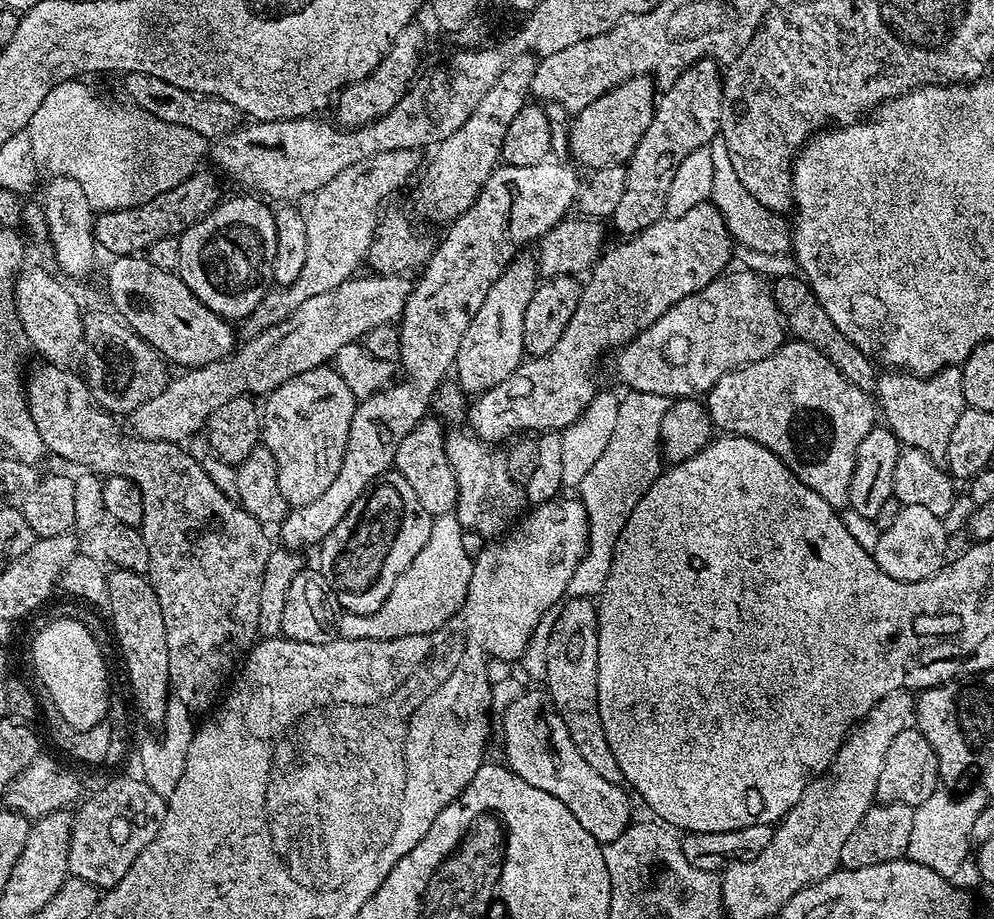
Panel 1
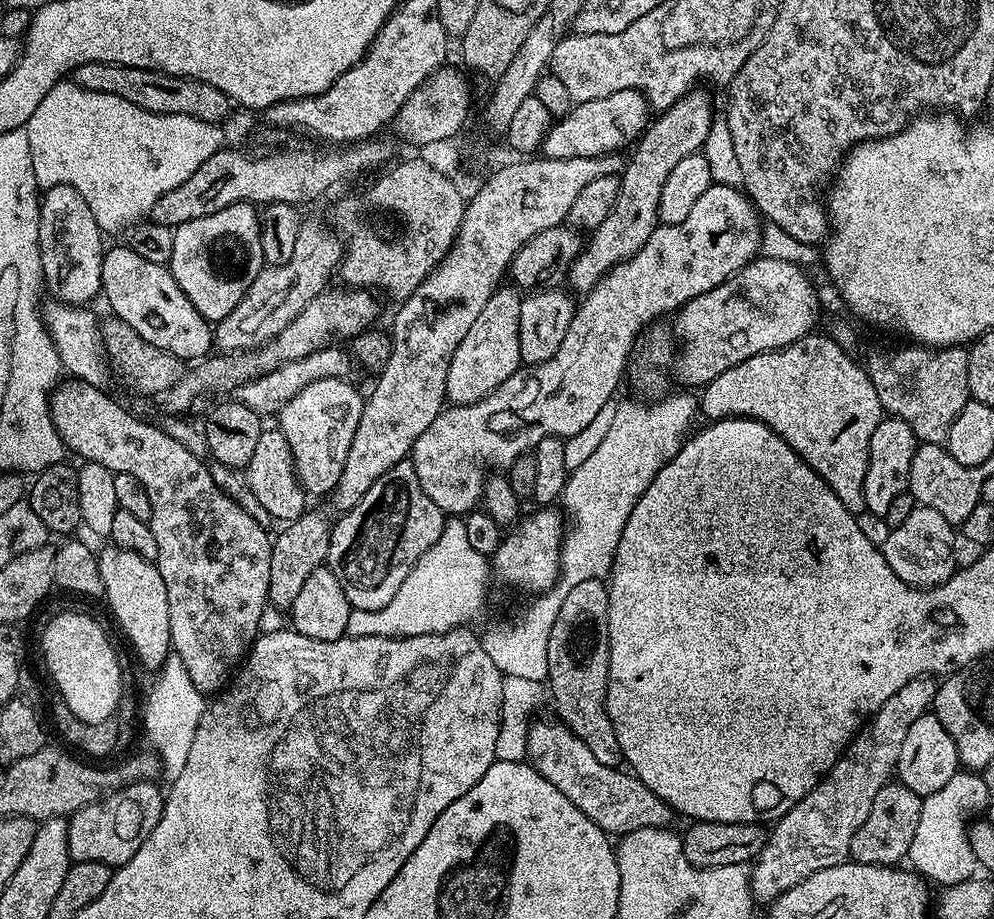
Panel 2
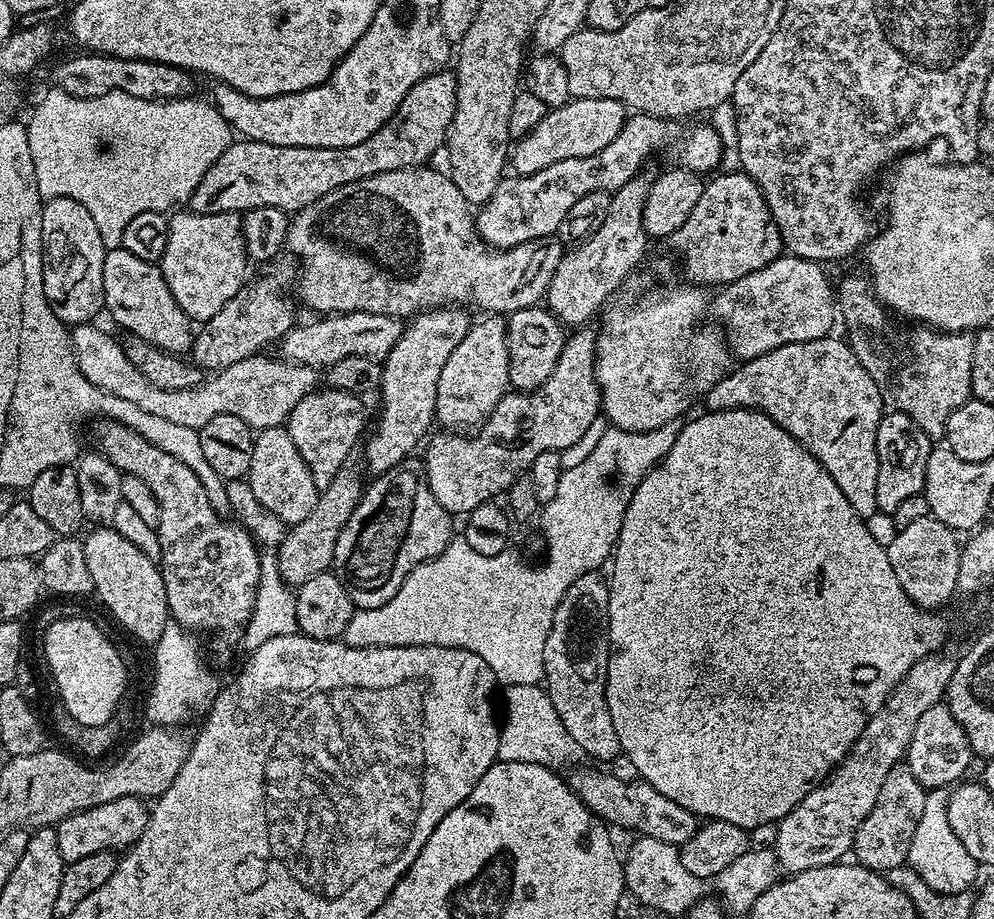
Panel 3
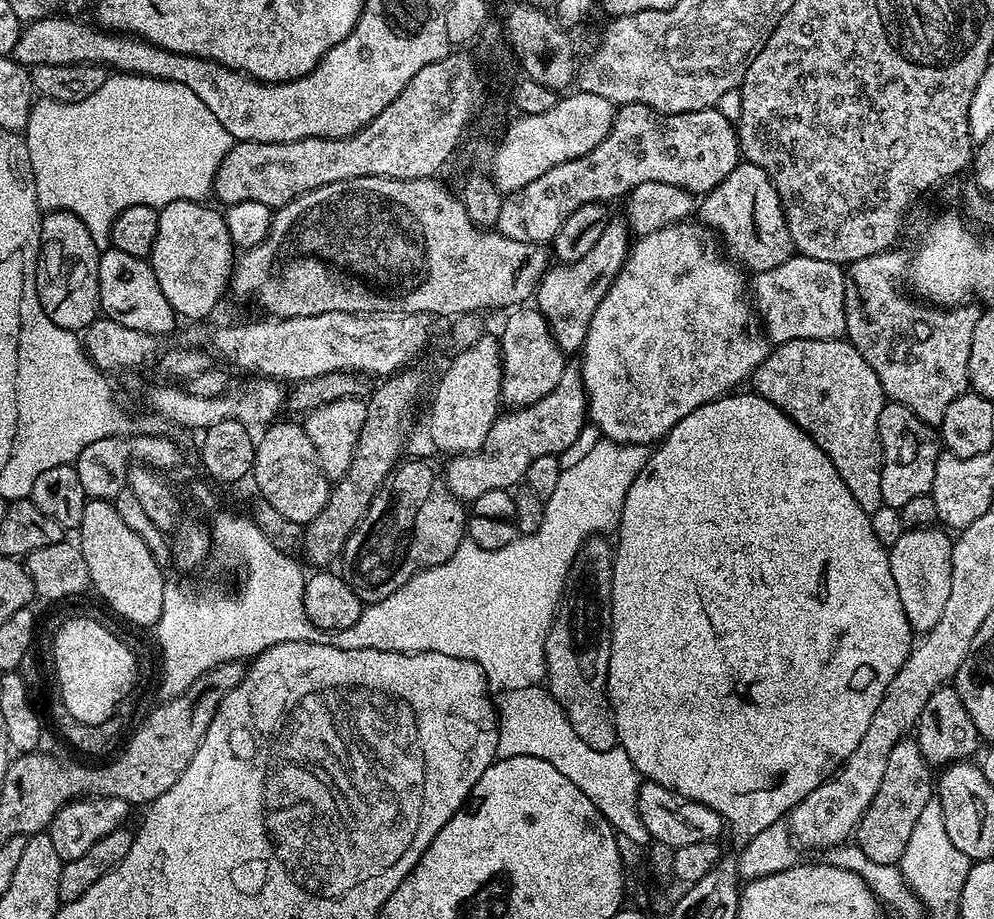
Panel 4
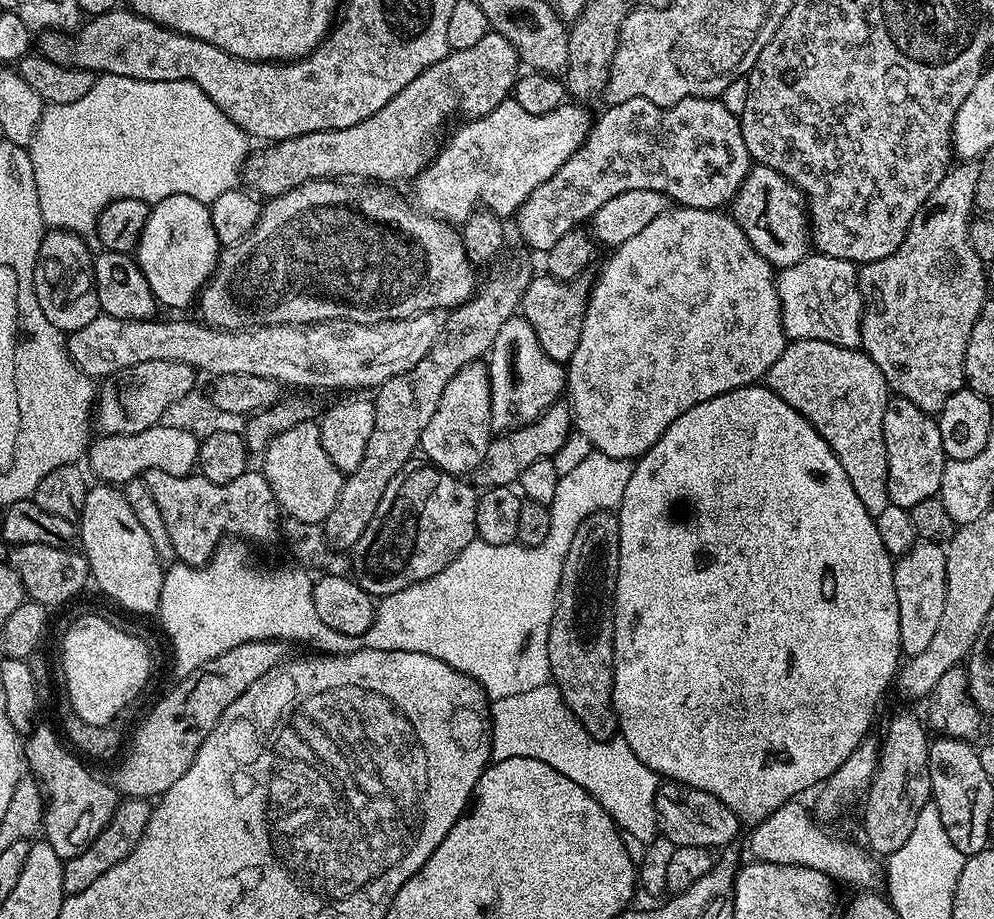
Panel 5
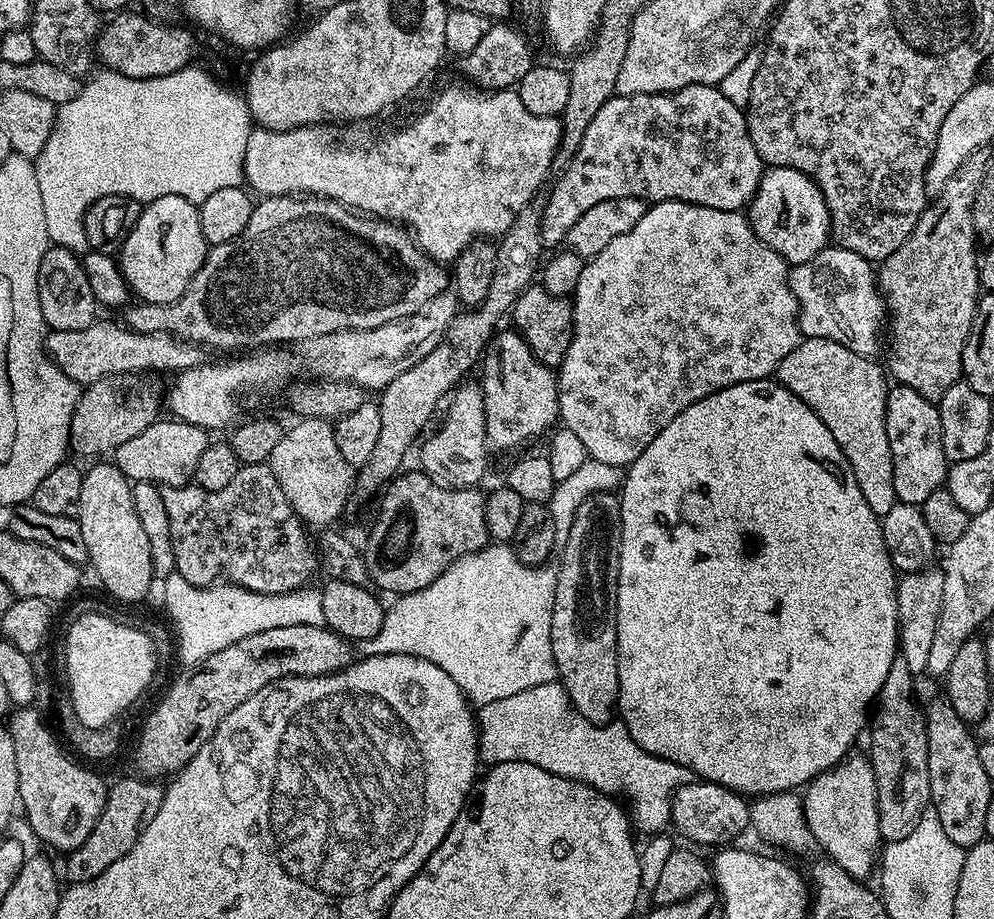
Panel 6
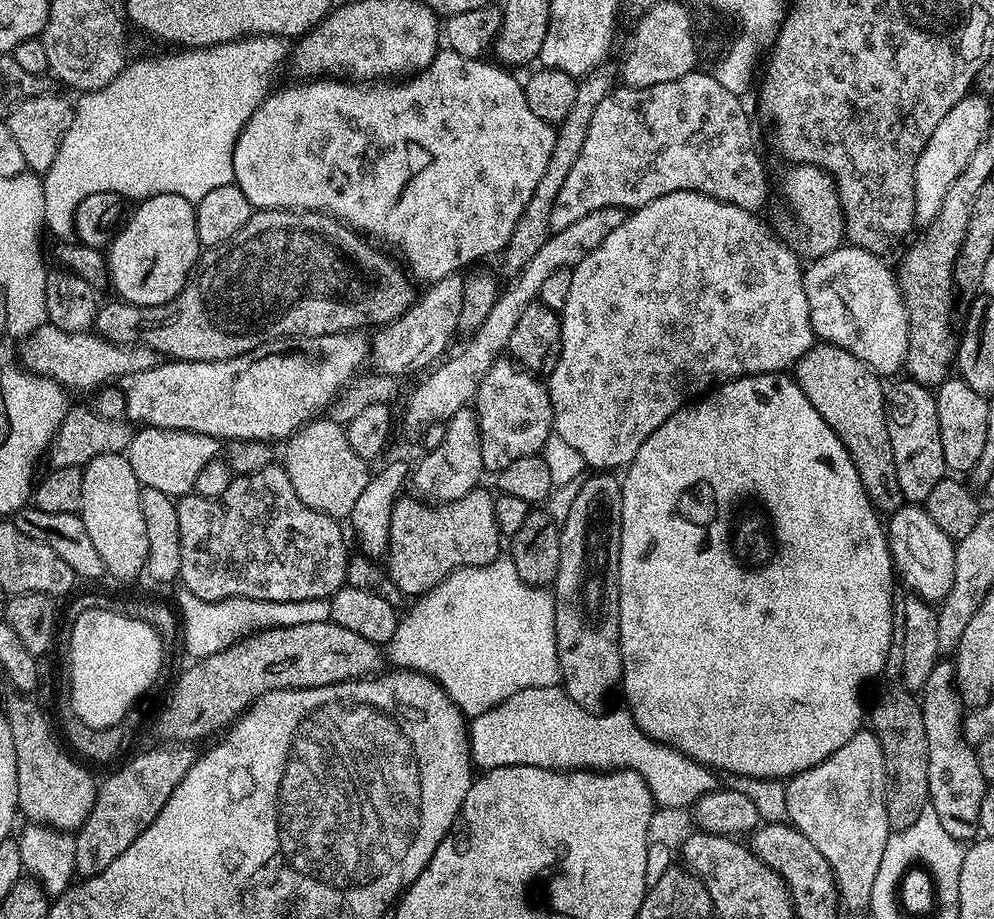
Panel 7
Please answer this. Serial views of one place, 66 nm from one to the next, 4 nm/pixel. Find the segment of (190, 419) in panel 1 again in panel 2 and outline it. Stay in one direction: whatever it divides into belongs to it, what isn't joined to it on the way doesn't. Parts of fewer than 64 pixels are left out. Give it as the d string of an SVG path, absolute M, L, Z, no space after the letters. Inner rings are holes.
M325 290L286 326L274 339L261 344L259 348L253 348L251 352L237 352L235 354L212 354L201 359L193 370L185 371L181 380L176 383L166 394L168 404L174 413L184 414L184 411L199 398L203 392L228 392L239 389L247 380L253 380L259 376L265 376L267 372L273 372L279 364L289 364L295 360L306 358L310 354L325 347L335 336L348 336L354 338L365 331L367 324L372 324L379 314L380 308L376 305L377 297L368 290L343 290L344 292L332 292Z

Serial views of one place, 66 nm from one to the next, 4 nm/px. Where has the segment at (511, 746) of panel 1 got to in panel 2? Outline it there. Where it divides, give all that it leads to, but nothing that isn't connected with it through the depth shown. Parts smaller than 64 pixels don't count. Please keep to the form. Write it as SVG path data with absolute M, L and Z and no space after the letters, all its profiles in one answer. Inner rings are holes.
M537 719L528 729L525 742L526 760L546 782L558 786L594 826L598 826L609 837L619 838L627 832L643 828L667 828L673 822L674 810L662 802L634 774L620 772L619 767L602 766L594 754L559 719Z

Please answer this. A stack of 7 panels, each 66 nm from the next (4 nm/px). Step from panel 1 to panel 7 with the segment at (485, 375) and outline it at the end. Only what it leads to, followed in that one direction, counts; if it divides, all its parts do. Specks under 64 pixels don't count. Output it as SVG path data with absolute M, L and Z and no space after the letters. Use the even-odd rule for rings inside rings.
M471 407L458 410L443 425L444 433L440 441L424 456L420 465L415 465L410 476L410 484L417 488L425 501L449 504L451 500L470 494L481 483L480 476L485 475L482 466L482 446L480 445L480 430L476 421L475 411Z

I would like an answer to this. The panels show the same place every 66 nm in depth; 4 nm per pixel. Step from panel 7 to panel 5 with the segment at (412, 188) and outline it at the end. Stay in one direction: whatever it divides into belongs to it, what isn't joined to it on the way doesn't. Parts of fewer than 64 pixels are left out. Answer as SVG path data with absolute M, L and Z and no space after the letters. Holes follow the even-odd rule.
M509 98L490 110L490 114L465 119L461 123L464 125L449 140L447 137L443 141L428 167L415 177L415 207L453 226L463 225L478 206L501 218L515 217L522 202L526 202L526 198L530 198L530 194L534 194L534 190L542 186L546 178L556 173L584 145L584 139L594 123L593 113L588 113L584 108L587 107L580 102L565 102L550 110L550 114L529 114L527 110L522 110L522 106L518 106L515 98Z

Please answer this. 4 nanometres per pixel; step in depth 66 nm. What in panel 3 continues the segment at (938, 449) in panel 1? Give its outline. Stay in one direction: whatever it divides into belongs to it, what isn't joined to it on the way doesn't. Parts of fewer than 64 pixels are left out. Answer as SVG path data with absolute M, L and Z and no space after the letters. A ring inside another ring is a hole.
M864 274L848 276L838 284L838 316L848 327L850 350L874 378L885 409L914 418L933 442L943 441L950 414L972 396L973 337L966 332L937 332L897 318L876 299Z

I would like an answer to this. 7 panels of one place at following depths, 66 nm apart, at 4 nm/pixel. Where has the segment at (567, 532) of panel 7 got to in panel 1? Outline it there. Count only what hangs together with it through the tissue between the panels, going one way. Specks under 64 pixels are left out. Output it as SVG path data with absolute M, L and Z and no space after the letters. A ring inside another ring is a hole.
M568 598L559 605L552 620L550 638L546 646L546 691L554 702L556 712L566 722L578 754L589 766L594 766L602 778L624 784L622 770L614 762L606 730L602 730L602 714L598 714L598 614L597 605L588 598Z

